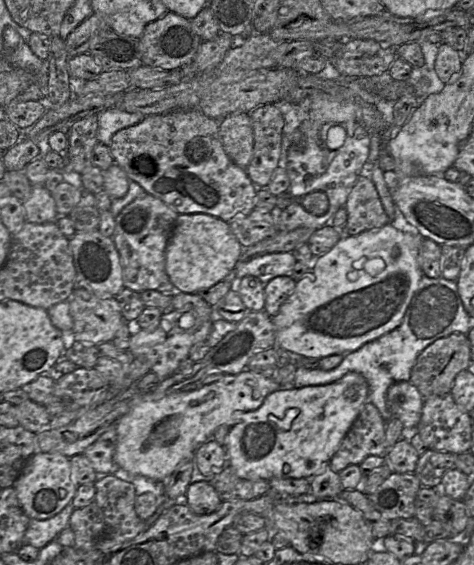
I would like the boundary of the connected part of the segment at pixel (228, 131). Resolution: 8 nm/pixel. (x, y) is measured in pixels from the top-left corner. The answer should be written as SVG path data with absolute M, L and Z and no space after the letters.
M237 112L218 122L219 136L231 161L246 169L253 157L254 134L250 113Z

